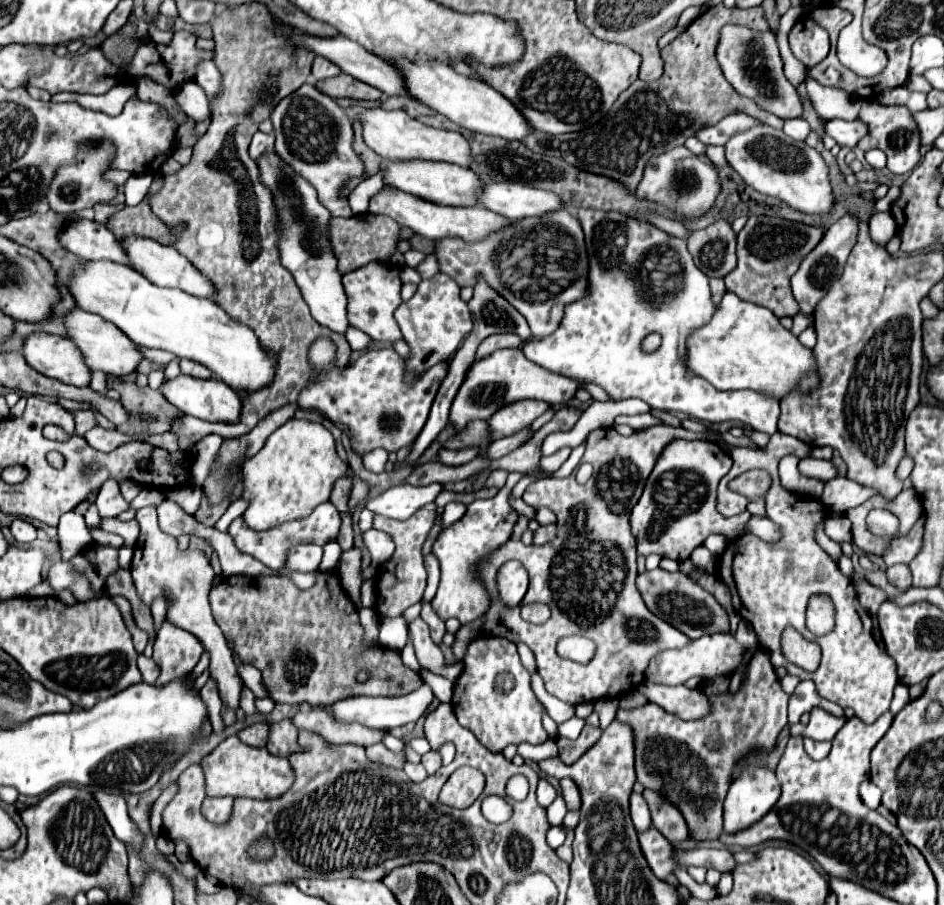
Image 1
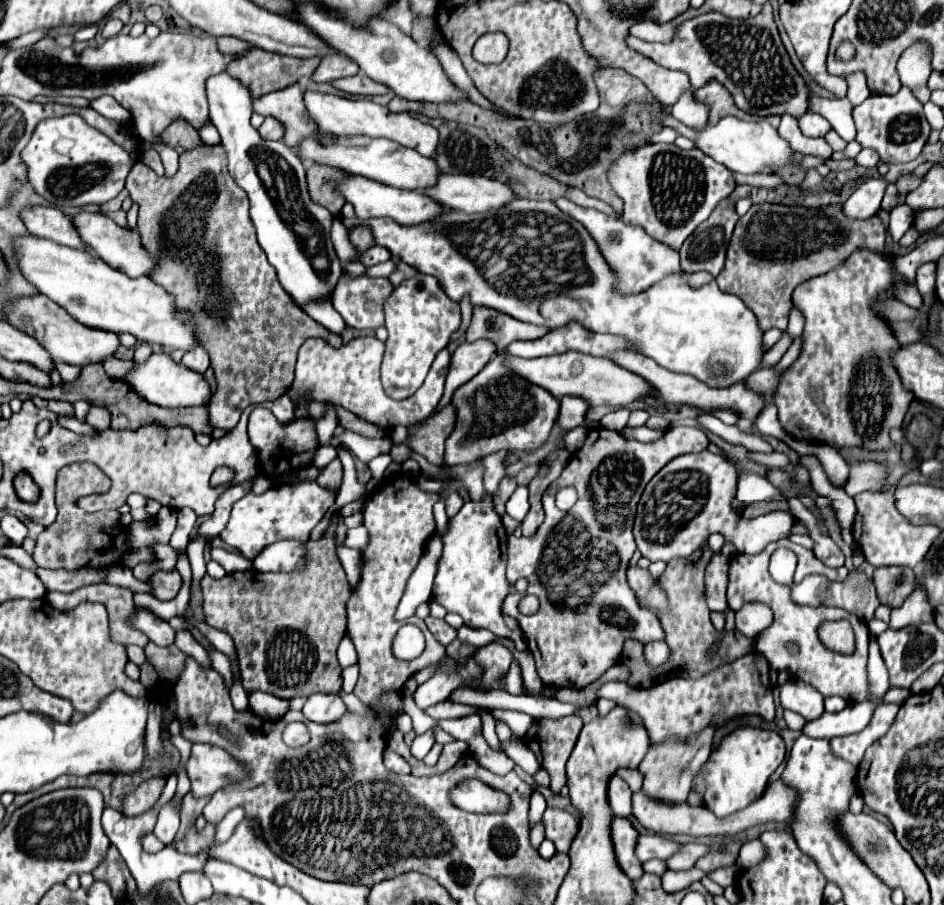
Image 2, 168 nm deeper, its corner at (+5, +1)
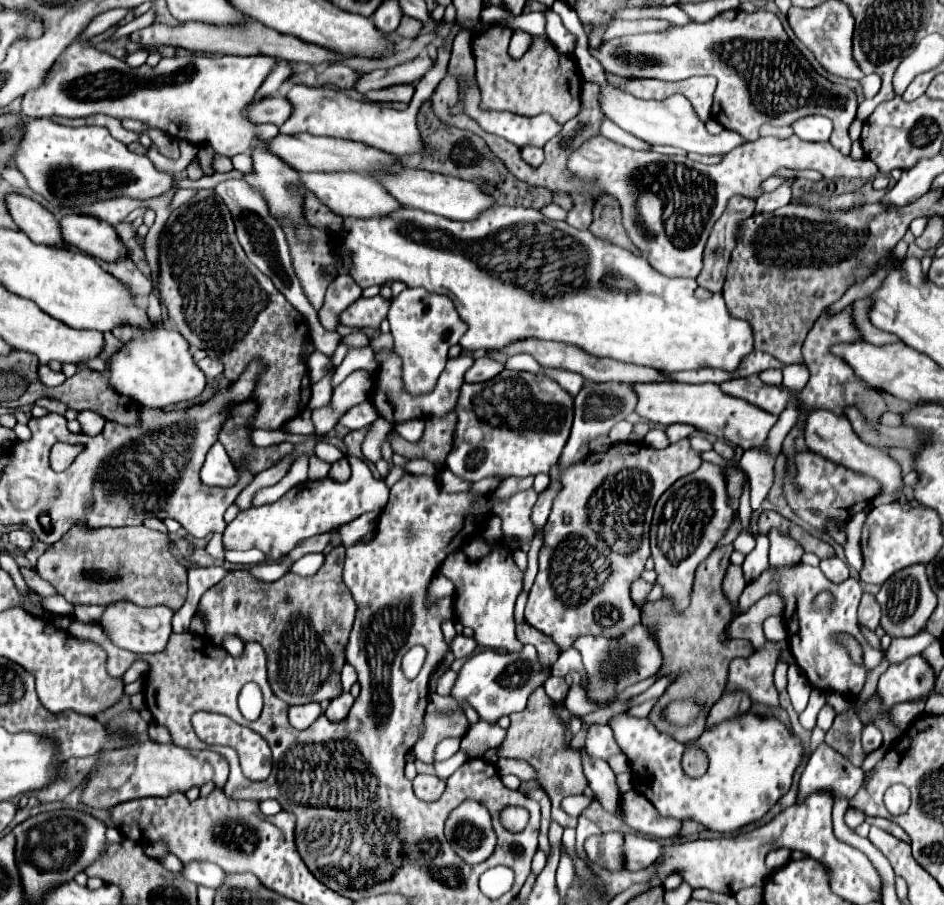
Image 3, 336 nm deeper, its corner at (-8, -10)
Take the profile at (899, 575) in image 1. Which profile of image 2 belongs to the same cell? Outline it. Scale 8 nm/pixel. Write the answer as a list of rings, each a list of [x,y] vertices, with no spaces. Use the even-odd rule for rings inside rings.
[[[881,566],[881,568],[875,568],[873,582],[881,604],[897,608],[917,586],[917,576],[911,568]]]

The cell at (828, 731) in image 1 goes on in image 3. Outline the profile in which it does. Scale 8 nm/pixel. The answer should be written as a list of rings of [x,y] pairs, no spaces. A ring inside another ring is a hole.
[[[866,725],[864,729],[862,729],[862,747],[864,747],[864,751],[866,753],[872,753],[872,751],[876,751],[878,747],[882,745],[882,733],[874,727],[874,725]]]

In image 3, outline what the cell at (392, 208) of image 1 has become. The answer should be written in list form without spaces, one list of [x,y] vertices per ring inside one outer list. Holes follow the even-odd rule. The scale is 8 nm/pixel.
[[[312,171],[312,173],[300,173],[302,185],[312,191],[326,207],[330,207],[334,213],[338,215],[352,215],[352,217],[376,217],[376,215],[388,215],[392,211],[396,211],[400,205],[398,201],[394,201],[386,189],[382,189],[382,185],[378,185],[376,179],[370,179],[362,173],[352,173],[352,171],[334,171],[334,173],[326,173],[326,171]]]

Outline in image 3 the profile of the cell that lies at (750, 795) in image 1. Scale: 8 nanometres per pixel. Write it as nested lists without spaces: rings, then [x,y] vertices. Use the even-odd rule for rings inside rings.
[[[620,713],[614,715],[608,725],[614,731],[614,741],[628,757],[634,789],[644,795],[662,817],[678,821],[692,819],[718,833],[732,833],[762,819],[790,789],[804,755],[802,741],[776,717],[746,713],[738,719],[726,719],[702,733],[698,745],[706,751],[710,767],[700,779],[690,779],[680,767],[686,745],[660,733],[648,717],[640,719]]]

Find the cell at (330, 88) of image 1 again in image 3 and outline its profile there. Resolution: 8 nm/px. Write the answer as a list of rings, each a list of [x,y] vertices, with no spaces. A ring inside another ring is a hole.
[[[410,83],[392,85],[392,87],[386,87],[386,89],[366,93],[368,101],[404,101],[404,103],[410,103],[412,95],[414,95],[414,85],[410,85]]]

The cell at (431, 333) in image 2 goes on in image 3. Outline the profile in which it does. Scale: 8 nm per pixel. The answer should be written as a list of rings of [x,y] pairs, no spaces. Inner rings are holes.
[[[404,289],[398,297],[392,297],[390,311],[388,311],[388,321],[390,321],[390,327],[392,327],[392,335],[394,335],[394,351],[404,361],[404,371],[402,371],[404,387],[412,395],[432,391],[440,373],[442,373],[442,369],[444,369],[444,365],[446,365],[446,361],[448,361],[448,349],[452,345],[456,345],[460,341],[460,337],[466,333],[466,323],[462,319],[458,319],[458,313],[456,313],[450,299],[446,299],[444,295],[428,293],[426,289]]]

